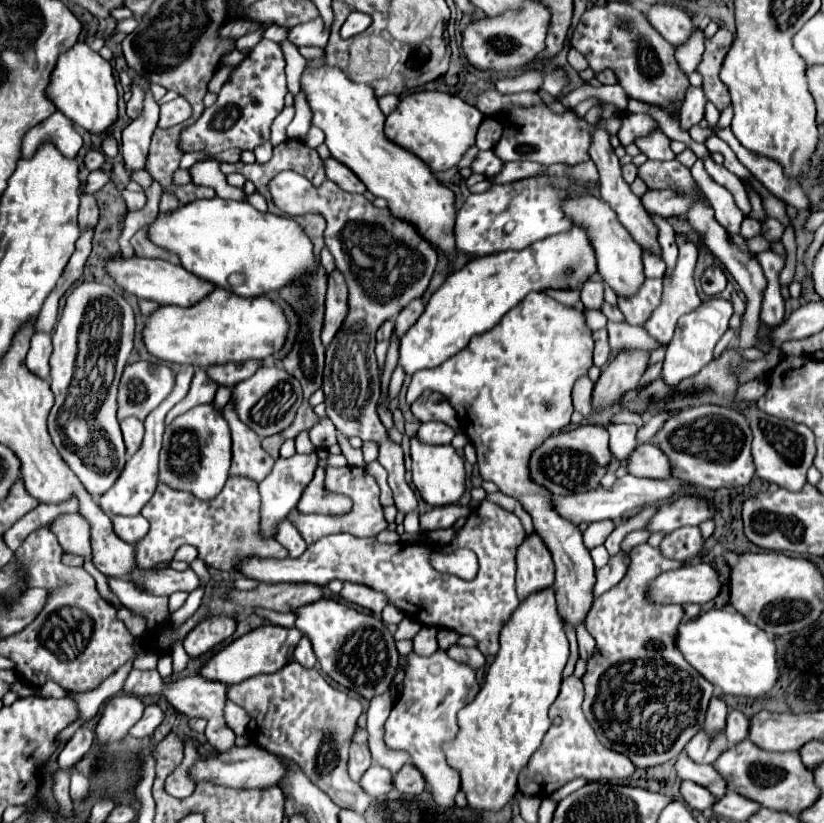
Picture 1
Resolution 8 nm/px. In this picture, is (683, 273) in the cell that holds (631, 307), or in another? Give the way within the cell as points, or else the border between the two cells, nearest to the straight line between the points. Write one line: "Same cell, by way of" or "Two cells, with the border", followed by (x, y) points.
Two cells, with the border (644, 326), (653, 315), (653, 312), (661, 305), (664, 288), (662, 279)

